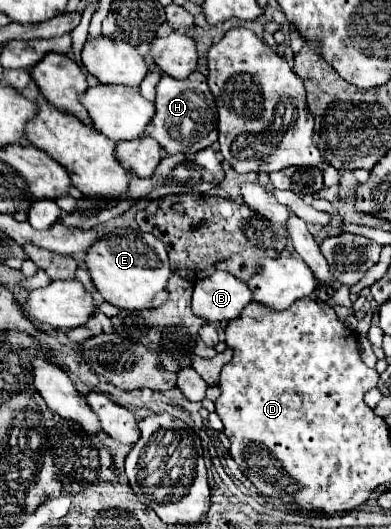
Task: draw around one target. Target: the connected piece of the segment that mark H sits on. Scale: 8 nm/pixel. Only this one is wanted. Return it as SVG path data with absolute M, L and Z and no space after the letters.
M194 71L192 75L180 81L168 75L162 75L160 83L156 85L156 113L154 113L154 119L146 125L144 133L156 139L168 155L176 155L176 153L190 155L216 143L218 113L216 113L214 97L206 83L206 75L202 75L200 71Z

